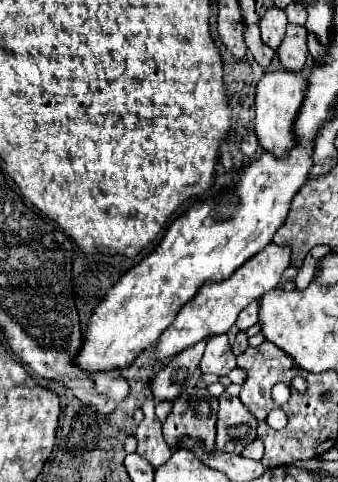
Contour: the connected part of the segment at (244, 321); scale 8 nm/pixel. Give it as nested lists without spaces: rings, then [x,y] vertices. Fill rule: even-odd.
[[[253,301],[251,305],[247,305],[247,307],[239,313],[239,317],[237,317],[237,329],[245,331],[245,329],[249,329],[251,325],[255,325],[257,321],[259,321],[259,301]]]

